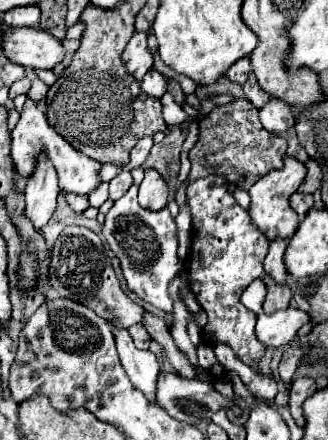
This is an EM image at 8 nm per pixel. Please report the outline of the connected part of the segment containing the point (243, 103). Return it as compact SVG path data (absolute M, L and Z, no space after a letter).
M237 98L231 104L217 106L211 114L199 120L199 140L189 152L189 182L209 174L221 174L227 176L227 180L237 184L239 188L249 190L267 172L283 168L287 140L283 136L267 132L259 122L257 112L259 110L249 100Z

